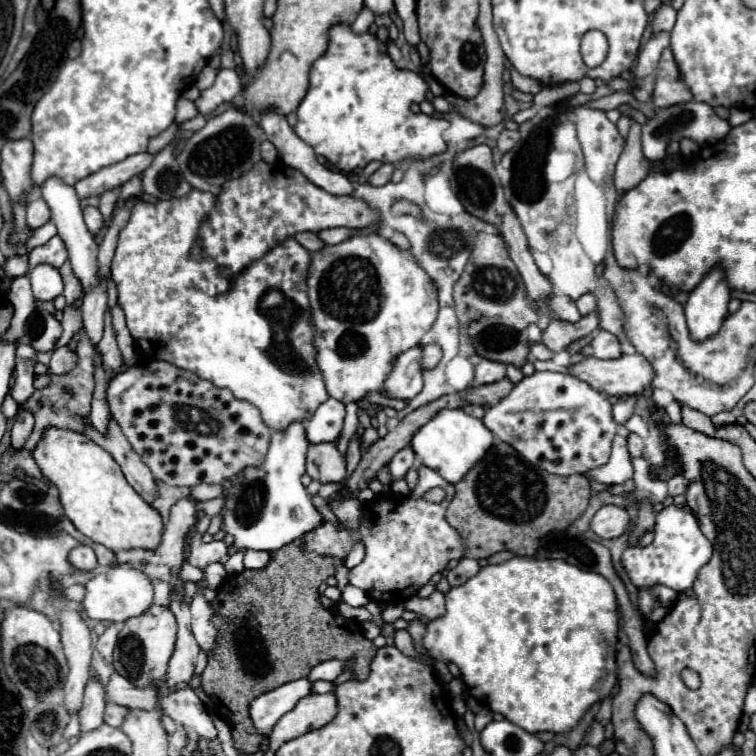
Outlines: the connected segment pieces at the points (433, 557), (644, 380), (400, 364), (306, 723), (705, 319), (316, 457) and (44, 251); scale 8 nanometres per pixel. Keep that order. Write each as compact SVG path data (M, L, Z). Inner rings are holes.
M421 465L417 473L419 473L419 481L409 495L387 495L383 499L375 499L363 505L359 525L353 529L345 525L335 527L333 523L323 521L317 529L301 537L301 547L317 555L345 559L357 543L363 543L365 557L357 567L349 571L349 583L353 587L363 589L369 595L369 599L381 605L405 603L407 599L415 597L417 591L425 583L429 583L429 579L435 573L443 573L449 561L453 559L459 561L465 553L459 533L445 519L447 505L455 497L455 485L447 483L439 473L435 473L425 465ZM433 487L443 487L447 491L447 499L441 503L425 501L423 495Z
M639 353L621 355L611 361L587 357L571 365L569 373L607 395L639 395L651 389L655 377L655 369L651 369L651 363Z
M413 347L401 353L393 365L389 379L385 381L385 395L395 399L413 399L423 389L423 349Z
M307 695L297 701L297 705L285 713L277 725L273 727L273 733L269 737L269 751L277 751L283 741L291 741L295 737L301 737L303 733L315 731L323 725L327 725L335 717L335 695Z
M715 265L703 281L691 291L685 303L685 317L695 341L703 341L715 335L727 317L727 303L731 299L731 291L725 279L725 271L721 265Z
M335 443L309 445L307 475L321 483L341 483L345 479L345 459Z
M59 235L49 239L45 245L35 247L29 253L29 267L33 269L35 265L51 265L51 267L61 267L67 261L67 249L65 243L61 241Z

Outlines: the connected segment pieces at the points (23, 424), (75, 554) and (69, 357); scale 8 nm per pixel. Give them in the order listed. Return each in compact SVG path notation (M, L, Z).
M21 409L13 421L13 427L11 427L11 447L15 451L21 451L23 443L31 435L31 429L33 429L33 415L31 415L31 411Z
M77 545L69 551L69 563L73 569L85 573L85 571L93 571L97 569L97 557L91 545Z
M59 347L59 349L53 351L51 363L49 363L49 371L53 375L63 375L69 369L75 367L75 361L77 361L77 355L69 347Z

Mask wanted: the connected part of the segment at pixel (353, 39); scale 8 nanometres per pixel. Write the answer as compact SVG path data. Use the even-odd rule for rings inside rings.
M335 25L329 33L329 49L317 59L311 67L309 91L303 97L297 109L297 125L295 133L307 141L317 155L325 157L337 169L349 173L357 167L365 167L371 161L393 163L401 161L409 155L413 157L431 157L435 153L445 151L443 133L449 127L449 121L431 117L425 113L413 113L411 105L421 103L427 93L427 83L421 75L397 69L385 51L385 43L379 43L375 35L363 33L355 35L347 25Z

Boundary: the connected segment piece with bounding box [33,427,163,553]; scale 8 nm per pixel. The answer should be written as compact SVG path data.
M47 427L33 449L33 459L37 461L45 479L57 487L59 501L63 505L63 513L67 515L67 519L77 527L77 531L81 531L93 543L105 545L107 549L115 553L123 549L155 549L161 543L163 523L161 523L161 515L157 513L157 509L149 507L133 491L125 475L121 473L119 465L115 463L115 459L103 447L95 445L95 441L91 441L87 435L71 431L71 429Z

